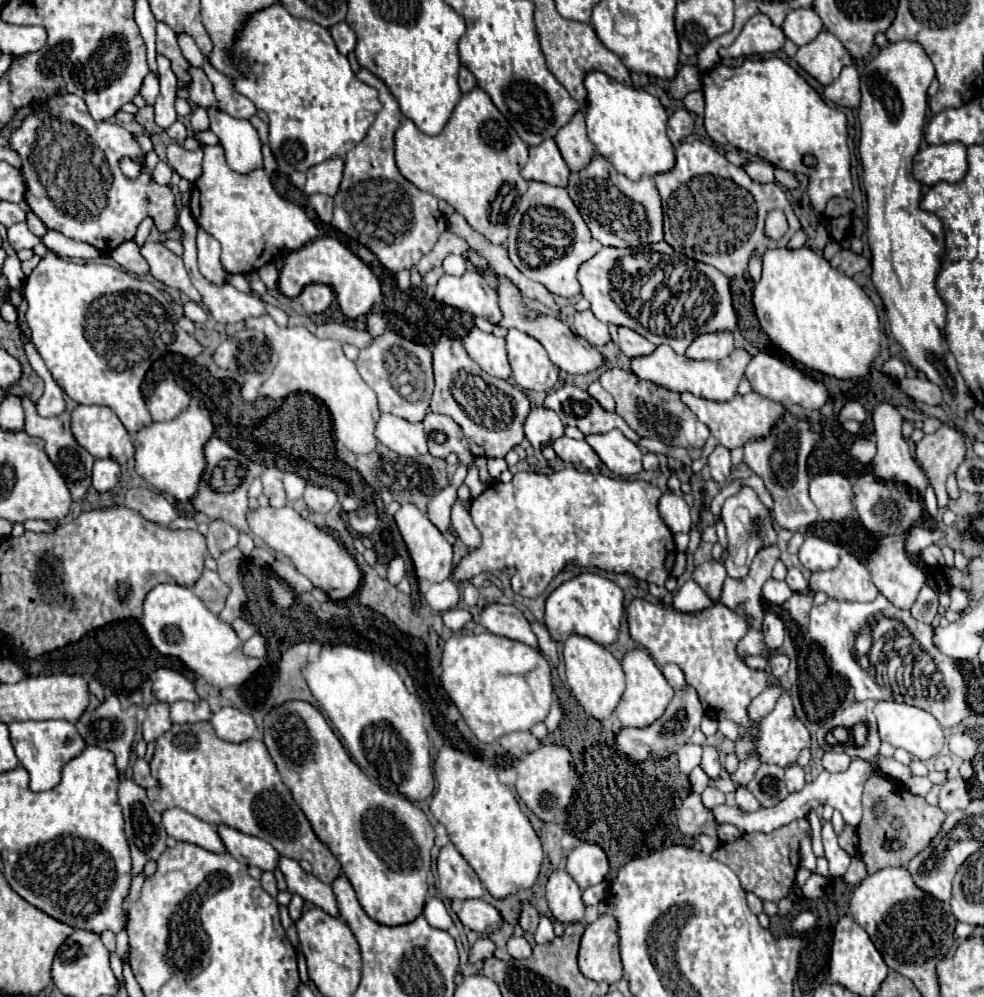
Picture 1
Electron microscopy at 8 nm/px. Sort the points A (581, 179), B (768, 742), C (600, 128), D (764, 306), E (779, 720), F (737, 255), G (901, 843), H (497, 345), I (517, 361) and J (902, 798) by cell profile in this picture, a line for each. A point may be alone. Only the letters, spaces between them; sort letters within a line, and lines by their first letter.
A
B E
C
D
F
G J
H
I

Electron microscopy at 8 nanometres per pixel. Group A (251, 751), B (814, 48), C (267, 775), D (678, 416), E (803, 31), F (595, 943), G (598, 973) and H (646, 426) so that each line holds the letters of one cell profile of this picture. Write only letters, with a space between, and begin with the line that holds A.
A C
B
D H
E
F G

